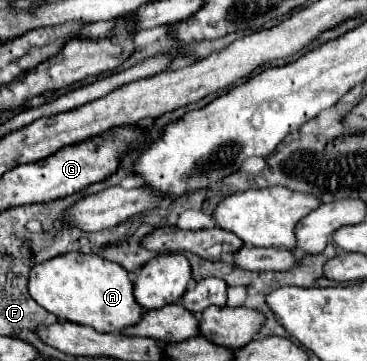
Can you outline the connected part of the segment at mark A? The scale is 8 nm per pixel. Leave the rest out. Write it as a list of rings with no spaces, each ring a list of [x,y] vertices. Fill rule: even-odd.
[[[71,252],[35,264],[29,272],[27,288],[31,298],[47,312],[67,322],[91,326],[97,332],[119,332],[121,328],[141,320],[143,312],[143,308],[133,298],[129,272],[123,266],[103,260],[97,254]]]

